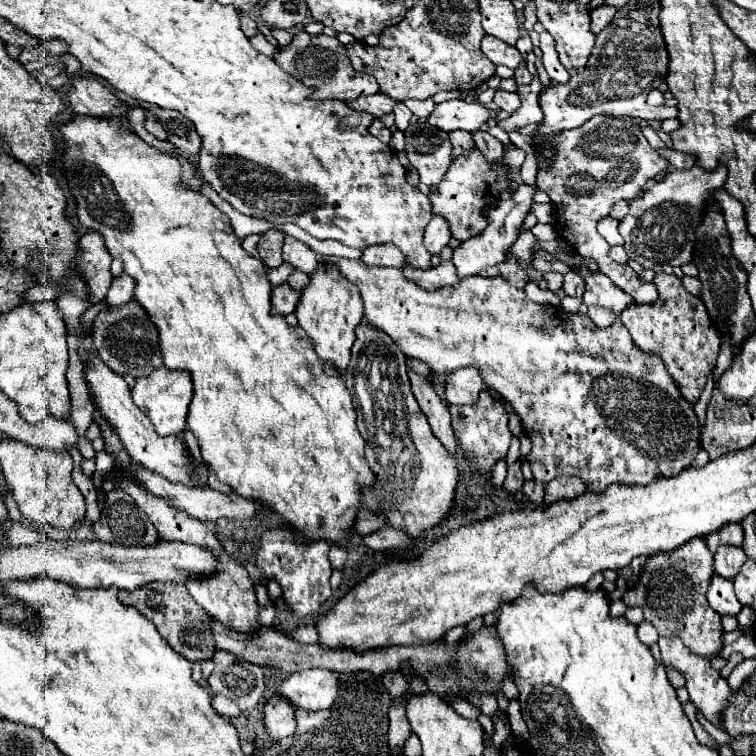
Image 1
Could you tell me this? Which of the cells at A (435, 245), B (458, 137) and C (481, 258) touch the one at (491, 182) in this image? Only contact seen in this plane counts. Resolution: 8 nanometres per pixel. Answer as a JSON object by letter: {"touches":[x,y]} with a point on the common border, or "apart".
{"A":{"touches":[447,222]},"B":{"touches":[463,153]},"C":{"touches":[487,225]}}

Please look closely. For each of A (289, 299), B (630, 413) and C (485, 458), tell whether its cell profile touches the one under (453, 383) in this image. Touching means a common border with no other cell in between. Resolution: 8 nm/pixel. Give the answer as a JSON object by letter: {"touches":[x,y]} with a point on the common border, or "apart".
{"A":"apart","B":{"touches":[475,368]},"C":{"touches":[467,403]}}

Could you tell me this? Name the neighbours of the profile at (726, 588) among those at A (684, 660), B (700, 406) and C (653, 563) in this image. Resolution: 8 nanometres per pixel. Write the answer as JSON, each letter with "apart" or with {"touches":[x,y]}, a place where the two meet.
{"A":"apart","B":"apart","C":{"touches":[707,598]}}

